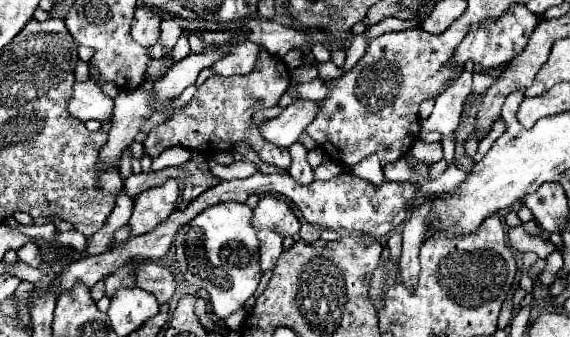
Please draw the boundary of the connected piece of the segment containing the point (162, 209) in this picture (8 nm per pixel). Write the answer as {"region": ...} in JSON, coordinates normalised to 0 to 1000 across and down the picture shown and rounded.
{"region":[[[298,528],[291,546],[277,558],[263,558],[239,582],[235,629],[228,641],[228,677],[235,700],[267,688],[281,659],[288,659],[312,605],[316,558],[312,534]]]}

